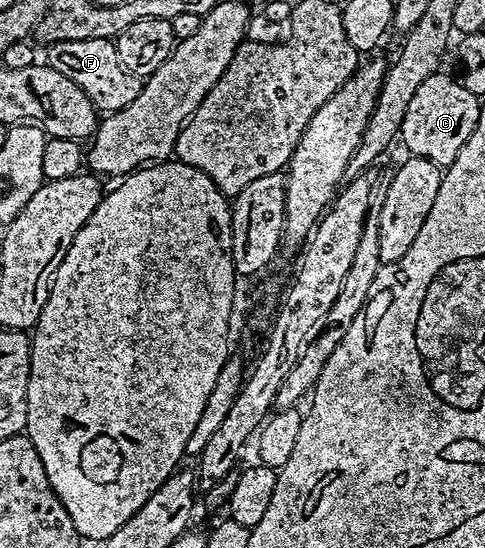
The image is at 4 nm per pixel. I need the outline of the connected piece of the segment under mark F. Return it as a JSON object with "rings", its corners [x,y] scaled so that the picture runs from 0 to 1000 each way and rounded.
{"rings":[[[227,71],[194,75],[120,75],[97,80],[97,120],[109,122],[128,141],[144,141],[177,177],[198,193],[200,204],[229,206],[260,199],[276,177],[285,177],[293,157],[291,139],[268,133],[260,119],[239,104],[239,80]]]}

